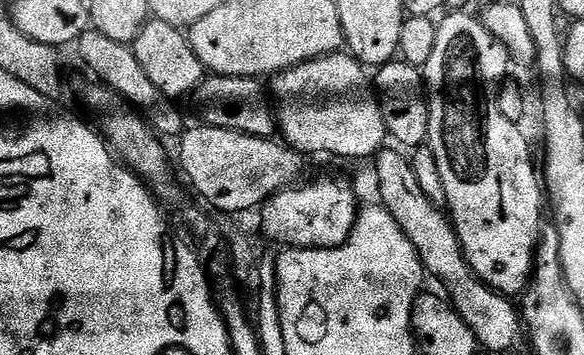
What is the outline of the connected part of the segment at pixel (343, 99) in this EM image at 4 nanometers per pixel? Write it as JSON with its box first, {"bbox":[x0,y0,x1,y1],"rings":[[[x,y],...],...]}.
{"bbox":[270,51,389,158],"rings":[[[341,51],[313,61],[303,61],[292,69],[275,74],[271,78],[270,93],[278,106],[278,133],[283,144],[305,155],[329,153],[332,157],[375,158],[385,148],[389,135],[377,90],[370,77],[364,73],[367,73],[365,66],[355,57]]]}

